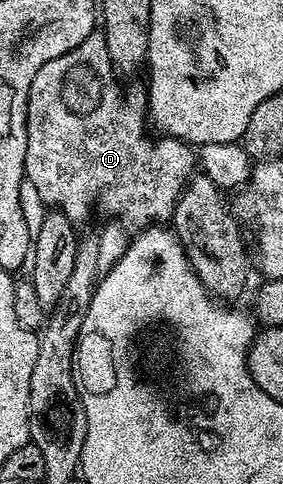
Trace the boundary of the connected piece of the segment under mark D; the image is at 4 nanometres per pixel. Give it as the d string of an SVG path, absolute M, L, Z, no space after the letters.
M94 32L87 36L77 48L71 48L63 56L55 56L55 60L47 60L39 72L35 72L35 80L31 80L31 92L27 100L27 156L25 157L25 177L35 184L35 189L39 191L39 200L43 200L46 207L61 210L70 218L74 224L81 224L81 221L92 212L93 206L98 206L103 213L109 214L114 219L120 220L126 227L148 228L154 224L165 224L172 219L175 212L175 206L179 196L185 191L185 186L195 173L195 167L198 165L199 158L195 153L194 147L188 142L180 142L178 138L168 136L157 136L152 142L145 135L145 126L147 127L147 94L144 89L129 90L125 98L121 95L121 86L119 75L113 69L113 61L109 58L107 44L105 43L104 33Z

